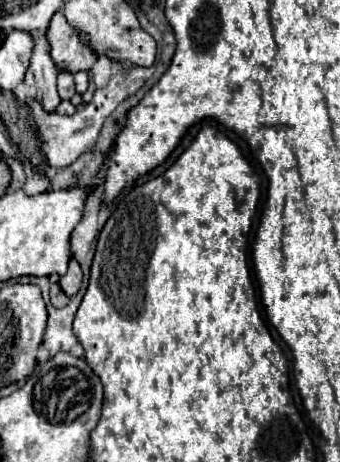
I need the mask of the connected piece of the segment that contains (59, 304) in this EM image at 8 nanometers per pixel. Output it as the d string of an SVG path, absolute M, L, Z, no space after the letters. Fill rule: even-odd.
M51 284L51 304L55 308L63 308L69 304L69 296L65 296L65 292L61 290L59 284Z

